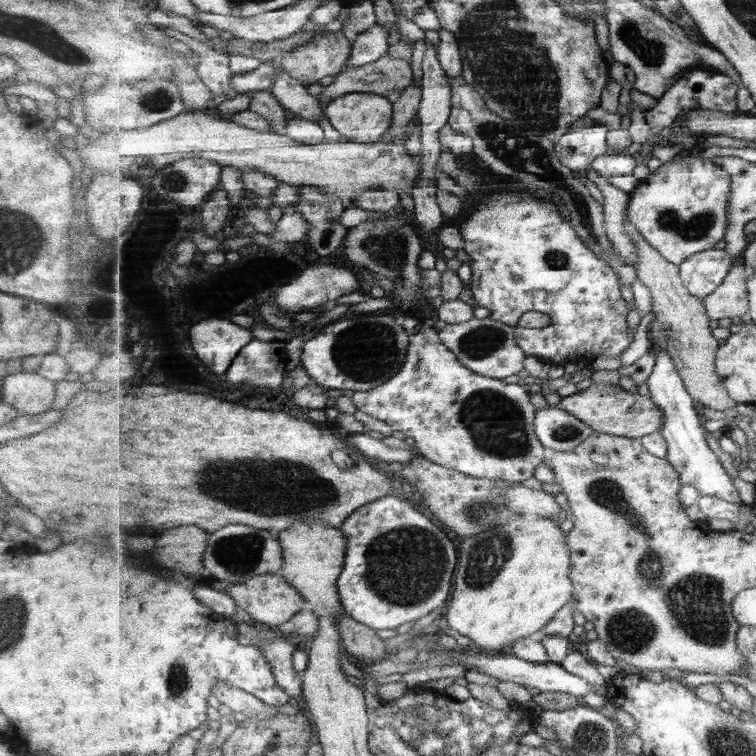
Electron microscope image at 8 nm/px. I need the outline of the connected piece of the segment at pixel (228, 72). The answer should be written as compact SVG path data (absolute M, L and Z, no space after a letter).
M185 34L179 36L183 42L189 44L195 52L201 54L198 74L212 95L224 94L227 98L237 96L237 90L231 86L233 71L230 67L230 55L210 48L208 44L189 38Z

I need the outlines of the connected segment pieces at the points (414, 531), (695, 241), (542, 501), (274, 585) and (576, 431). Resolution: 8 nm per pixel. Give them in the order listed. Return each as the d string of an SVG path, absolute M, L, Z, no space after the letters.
M387 495L355 510L341 528L347 539L347 554L345 568L338 579L339 595L345 612L357 622L375 630L389 630L405 622L415 622L437 608L444 608L454 586L459 550L435 522L431 524L425 514L401 498Z
M689 157L675 162L668 160L630 195L626 214L647 242L667 260L680 266L693 254L715 248L726 237L730 224L730 198L733 182L730 172L714 158Z
M520 483L505 489L507 506L515 515L536 515L541 518L555 519L562 509L555 495L548 494L542 489L534 490Z
M280 573L255 575L243 583L229 583L225 586L238 606L244 609L253 621L262 623L264 626L285 624L297 613L309 608L306 598L303 598L303 595L295 590L295 587Z
M551 398L534 421L539 441L548 452L570 452L596 432L589 424L561 410Z

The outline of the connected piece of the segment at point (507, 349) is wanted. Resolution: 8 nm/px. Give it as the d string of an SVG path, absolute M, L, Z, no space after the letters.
M488 316L484 319L473 317L462 323L446 323L439 334L442 341L458 355L459 362L488 378L503 379L519 374L526 365L528 354L519 346L516 331L513 325Z

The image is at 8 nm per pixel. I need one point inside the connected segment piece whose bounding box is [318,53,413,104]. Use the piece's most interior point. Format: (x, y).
(388, 76)

